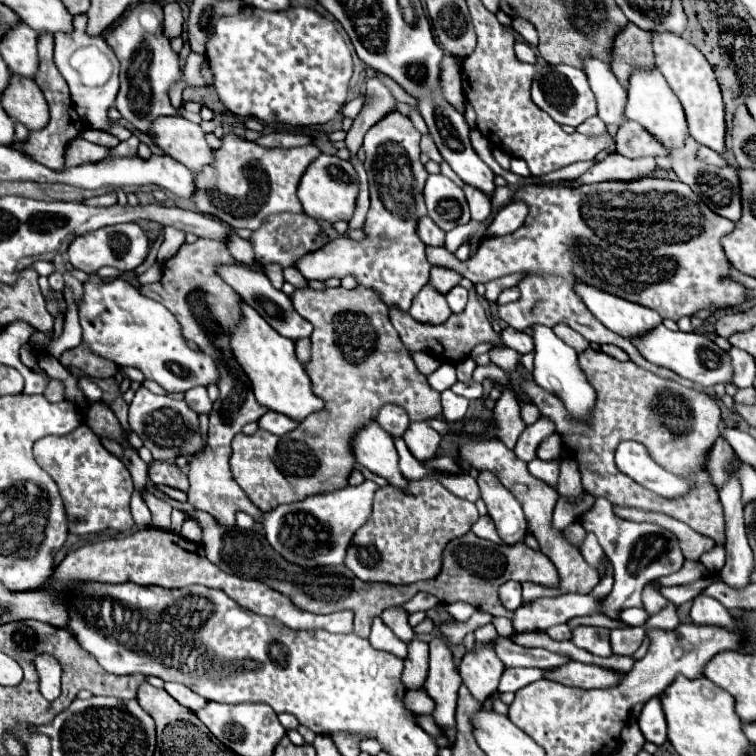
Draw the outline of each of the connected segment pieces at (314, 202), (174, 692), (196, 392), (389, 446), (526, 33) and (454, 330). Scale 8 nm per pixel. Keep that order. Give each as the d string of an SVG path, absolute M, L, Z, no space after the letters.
M320 155L318 159L314 159L304 171L298 185L298 199L304 207L304 213L318 221L322 219L336 223L340 219L350 219L354 213L356 195L358 195L358 175L350 161L342 161L336 155Z
M164 683L164 689L184 707L188 707L190 711L198 711L202 709L202 705L206 705L208 701L202 699L198 693L194 693L190 687L182 685L182 683Z
M194 387L194 389L186 391L184 401L198 415L202 415L202 413L210 415L210 411L212 411L212 401L208 399L208 393L206 393L204 387Z
M368 421L352 435L352 453L358 463L368 467L374 475L384 477L396 487L406 487L406 479L398 475L398 455L390 435L378 427L376 421Z
M514 17L512 19L512 29L516 31L516 33L520 33L532 47L536 47L538 45L538 37L536 37L536 29L534 29L534 25L528 21L528 19L520 19L520 17Z
M470 289L470 299L468 305L462 313L452 313L450 319L442 325L422 325L418 321L414 321L410 317L410 313L402 315L402 311L390 311L390 319L394 329L398 331L402 343L406 345L408 351L430 351L436 357L440 357L440 361L450 363L450 365L458 365L462 359L468 357L468 353L484 341L498 341L498 335L494 333L490 321L486 319L484 307L480 305L480 299L476 295L476 289Z

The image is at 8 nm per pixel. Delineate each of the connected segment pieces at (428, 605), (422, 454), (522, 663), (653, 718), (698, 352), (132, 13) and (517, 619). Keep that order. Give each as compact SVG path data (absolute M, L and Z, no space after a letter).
M418 593L418 595L414 595L410 601L406 601L406 603L402 605L402 609L404 609L406 613L430 611L430 609L434 609L438 603L440 603L440 601L438 601L434 595L430 595L430 593Z
M420 421L420 423L410 423L406 433L402 435L402 439L418 461L428 461L428 459L436 457L442 437L428 423Z
M498 637L496 655L506 667L538 667L538 669L554 669L572 661L568 655L552 653L546 649L524 649L510 639Z
M658 697L646 701L640 717L638 717L640 731L644 733L644 739L654 745L666 743L666 719L662 715L662 707L658 703Z
M658 325L646 331L640 337L632 337L630 343L640 351L644 359L650 363L662 365L672 369L680 377L694 381L700 387L714 387L716 383L728 383L732 379L732 363L726 351L722 351L714 341L700 333L684 333L684 331L670 331L664 325Z
M158 1L138 3L106 35L106 43L112 47L120 61L120 91L114 107L128 123L132 123L136 131L144 135L150 135L154 119L176 115L168 99L168 89L176 79L180 79L182 71L178 55L170 47L170 39L166 39L162 33L162 17L164 15Z
M608 569L594 591L586 597L580 595L560 595L560 597L540 597L514 611L514 631L546 631L552 625L560 625L578 615L598 613L602 601L610 595L614 583L614 571Z

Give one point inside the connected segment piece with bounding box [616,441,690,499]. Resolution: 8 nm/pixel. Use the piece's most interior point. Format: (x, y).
(633, 459)

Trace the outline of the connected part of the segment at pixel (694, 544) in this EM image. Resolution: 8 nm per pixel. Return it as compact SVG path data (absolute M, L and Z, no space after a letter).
M624 507L624 519L656 523L662 529L670 531L678 539L682 553L689 560L697 561L702 554L710 551L710 549L714 549L716 545L712 539L708 539L704 535L698 535L692 527L686 527L686 523L678 523L676 519L670 519L668 515L662 515L662 513L648 513L648 511L642 511L642 509Z

